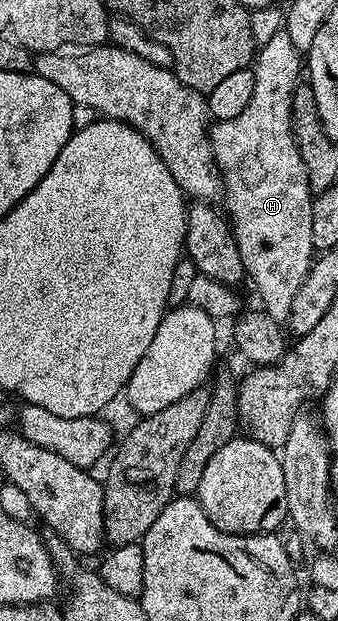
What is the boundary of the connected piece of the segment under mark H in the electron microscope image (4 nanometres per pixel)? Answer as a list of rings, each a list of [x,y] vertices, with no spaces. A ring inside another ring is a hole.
[[[283,31],[260,46],[252,68],[254,86],[248,107],[236,119],[214,121],[208,132],[214,164],[222,174],[225,212],[240,251],[242,268],[249,271],[249,280],[251,277],[262,281],[258,285],[261,308],[282,323],[289,318],[292,299],[296,299],[296,291],[300,291],[306,278],[305,268],[290,268],[301,261],[313,262],[316,257],[312,235],[314,197],[290,126],[292,91],[300,84],[298,72],[303,72],[304,61]],[[261,265],[270,269],[258,269]],[[277,265],[282,269],[274,269]]]

